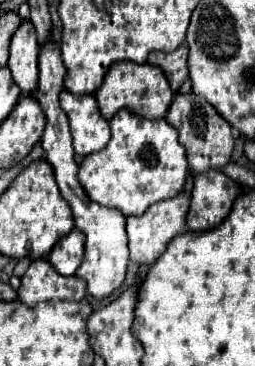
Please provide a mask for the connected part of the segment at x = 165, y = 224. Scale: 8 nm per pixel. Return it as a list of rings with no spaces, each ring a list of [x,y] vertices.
[[[179,193],[179,195],[175,195],[175,199],[165,199],[165,201],[153,203],[143,215],[127,217],[127,237],[129,237],[129,251],[131,251],[129,259],[139,265],[153,265],[163,255],[169,241],[175,235],[187,231],[183,227],[183,215],[187,215],[187,207],[189,207],[189,195]]]

